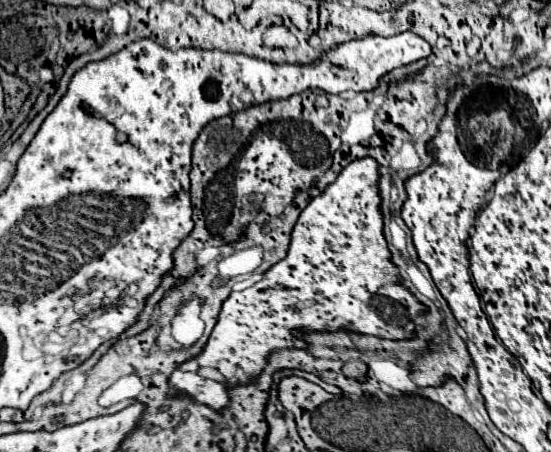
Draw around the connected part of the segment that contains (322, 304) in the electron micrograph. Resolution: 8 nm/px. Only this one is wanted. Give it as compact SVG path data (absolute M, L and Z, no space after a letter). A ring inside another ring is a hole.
M361 158L345 166L337 180L329 184L317 198L311 200L311 204L301 212L293 232L291 232L291 244L287 256L277 262L269 272L265 272L265 278L257 282L255 286L241 290L241 292L231 292L231 296L223 302L223 308L219 312L219 320L209 336L209 342L205 350L181 364L173 376L171 376L171 388L175 392L185 392L189 394L195 402L207 404L215 410L221 410L229 404L229 386L225 384L231 374L241 368L245 374L241 376L239 382L247 382L253 376L261 374L261 370L267 364L267 356L273 348L305 348L307 344L293 338L291 330L299 328L305 332L315 332L315 330L339 330L347 328L353 332L361 334L373 334L381 338L409 338L413 336L415 324L413 316L425 312L425 308L411 296L411 292L399 284L397 268L389 260L389 248L387 240L383 236L383 216L379 212L379 188L377 188L379 172L377 172L377 162L373 158ZM215 370L221 374L221 378L213 380L207 376L201 376L199 372L211 372Z

